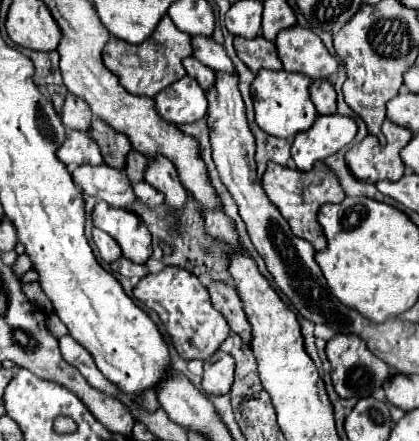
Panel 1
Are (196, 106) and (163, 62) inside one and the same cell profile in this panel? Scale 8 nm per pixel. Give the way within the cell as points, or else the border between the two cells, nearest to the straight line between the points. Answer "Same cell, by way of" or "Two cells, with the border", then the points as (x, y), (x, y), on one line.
Two cells, with the border (154, 99), (158, 92), (161, 92), (170, 84), (177, 82), (180, 78), (187, 75)

